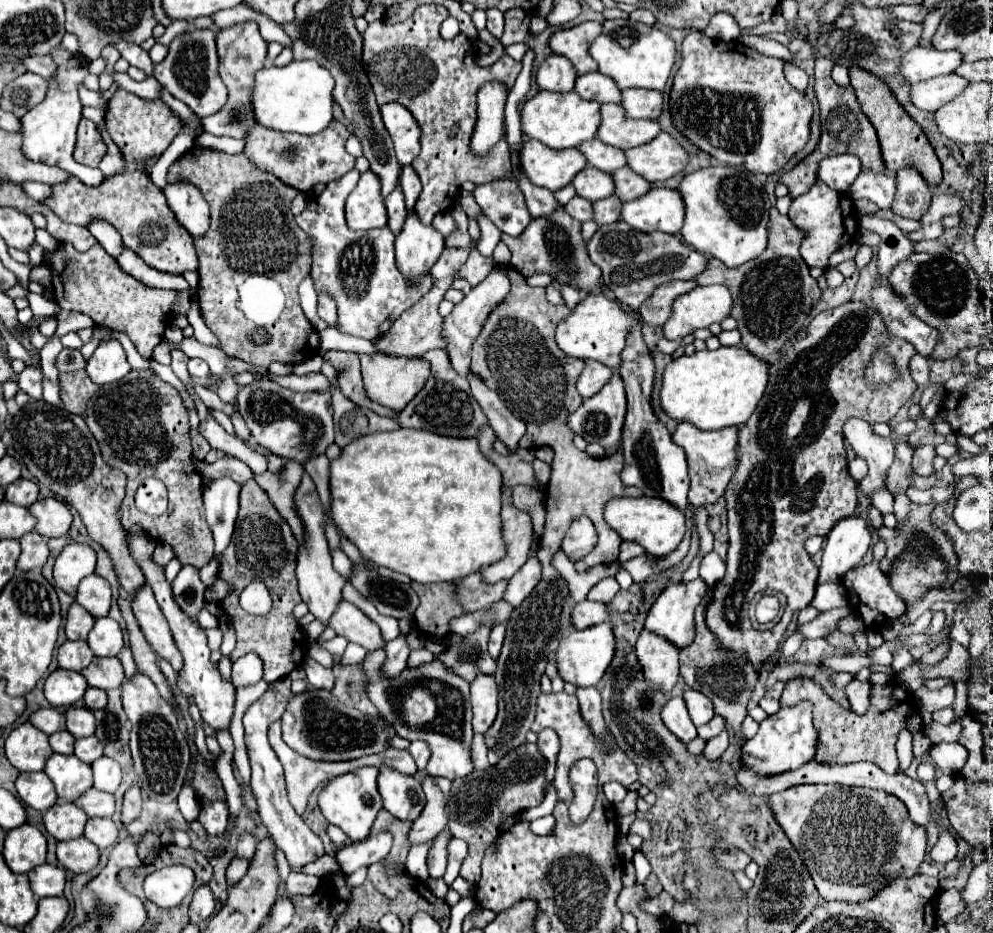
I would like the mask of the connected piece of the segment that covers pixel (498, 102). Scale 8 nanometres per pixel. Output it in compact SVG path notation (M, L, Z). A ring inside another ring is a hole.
M499 82L485 84L477 94L477 126L471 138L471 148L475 154L485 156L491 146L503 136L503 108L507 100L507 88Z

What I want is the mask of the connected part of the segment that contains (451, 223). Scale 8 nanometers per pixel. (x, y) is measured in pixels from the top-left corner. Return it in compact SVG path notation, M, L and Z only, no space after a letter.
M443 212L443 214L439 214L439 216L435 216L435 220L433 220L433 226L435 228L439 228L439 232L443 234L443 236L451 236L451 234L455 234L457 232L457 222L453 220L453 216L451 214L447 214L447 212Z

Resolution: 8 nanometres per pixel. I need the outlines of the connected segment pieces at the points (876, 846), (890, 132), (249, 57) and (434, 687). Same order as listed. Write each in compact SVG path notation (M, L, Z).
M799 784L771 794L769 806L807 864L823 900L863 902L897 876L917 876L927 854L927 830L911 824L905 804L873 788Z
M849 68L849 76L851 76L851 86L855 90L857 102L861 104L861 110L865 112L865 116L871 120L871 124L877 130L887 170L895 172L899 168L913 166L921 172L921 176L929 184L939 184L941 182L939 158L935 156L935 150L931 148L931 142L927 140L927 136L923 136L923 130L919 128L919 124L915 124L911 116L903 112L899 102L891 96L891 88L887 88L883 80L879 80L877 76L871 76L871 72L861 70L861 68Z
M243 22L243 24L233 24L231 28L217 30L217 52L219 52L219 76L229 90L229 98L217 114L201 120L203 130L215 136L245 138L247 130L257 126L255 112L251 108L251 88L255 84L255 72L263 68L267 56L267 42L261 38L259 26L255 22Z
M375 650L365 656L361 662L361 670L367 676L365 692L379 716L387 726L393 726L395 734L413 742L421 740L431 750L431 760L427 764L427 772L433 776L445 776L449 780L467 776L473 772L473 764L469 758L469 746L473 738L471 730L471 700L469 700L469 682L461 676L455 676L451 668L443 666L443 662L433 660L429 664L421 664L419 668L405 668L399 676L387 678L381 668L385 664L385 652Z

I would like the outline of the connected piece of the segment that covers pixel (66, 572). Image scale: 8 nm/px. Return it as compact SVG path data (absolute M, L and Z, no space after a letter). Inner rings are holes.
M69 542L55 560L53 578L55 586L63 592L75 596L79 582L95 572L95 552L87 544Z

